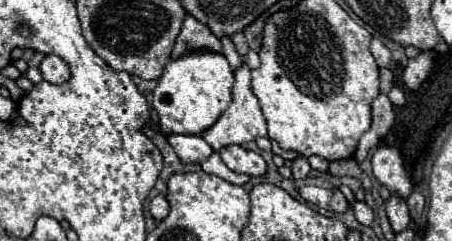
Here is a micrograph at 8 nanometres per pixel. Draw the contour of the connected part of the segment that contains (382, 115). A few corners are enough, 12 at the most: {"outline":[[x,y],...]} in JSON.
{"outline":[[386,94],[372,104],[372,128],[362,134],[354,160],[360,164],[394,126]]}

